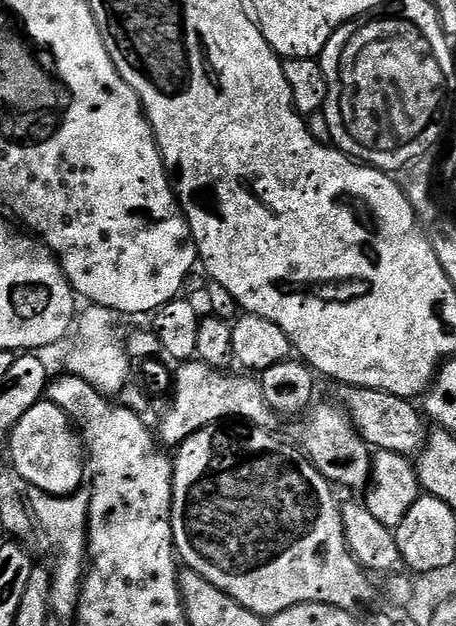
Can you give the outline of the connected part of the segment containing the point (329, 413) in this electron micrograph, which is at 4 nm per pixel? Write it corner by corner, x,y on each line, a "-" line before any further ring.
339,404
318,405
307,414
309,417
304,425
303,452
312,466
327,481
332,482
333,486
349,485
352,489
358,488
359,485
367,486
372,477
373,450
356,430
351,416

